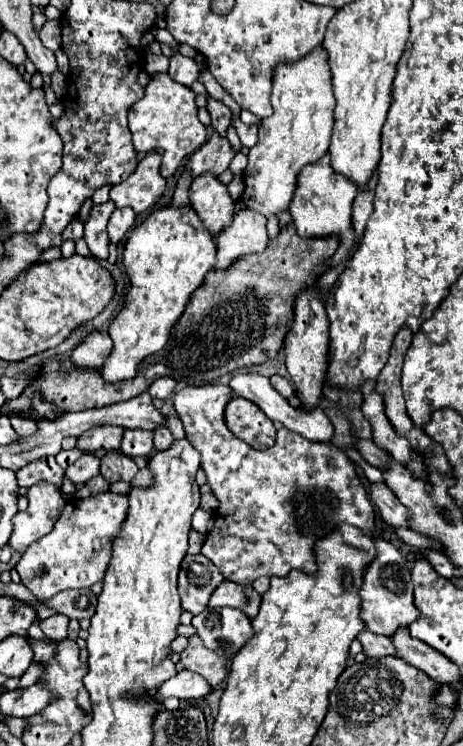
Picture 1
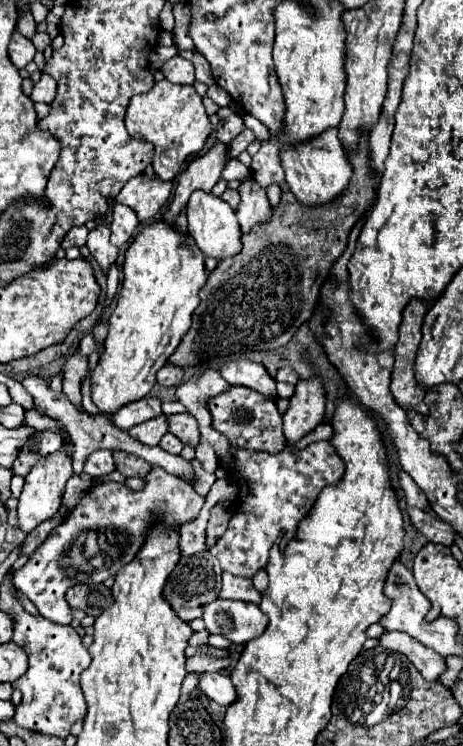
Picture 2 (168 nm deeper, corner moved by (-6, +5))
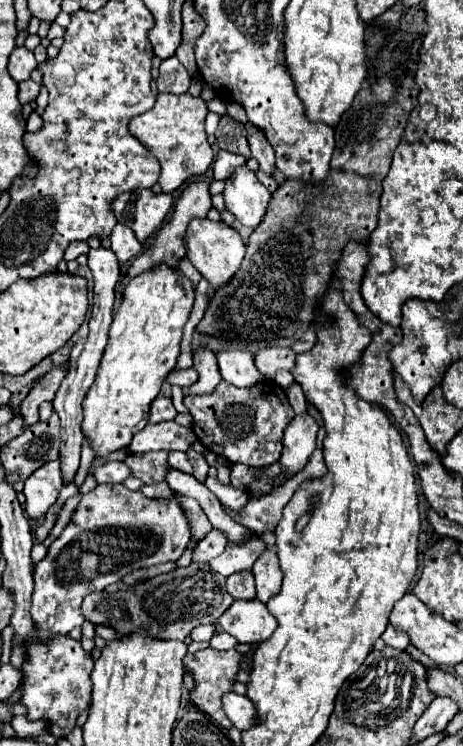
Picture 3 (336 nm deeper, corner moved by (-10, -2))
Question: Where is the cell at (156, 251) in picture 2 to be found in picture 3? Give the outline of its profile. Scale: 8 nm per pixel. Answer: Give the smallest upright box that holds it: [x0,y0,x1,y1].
[83,267,193,457]

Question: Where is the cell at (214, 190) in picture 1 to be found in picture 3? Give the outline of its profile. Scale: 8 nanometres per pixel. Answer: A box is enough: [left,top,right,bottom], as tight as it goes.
[185,217,245,289]

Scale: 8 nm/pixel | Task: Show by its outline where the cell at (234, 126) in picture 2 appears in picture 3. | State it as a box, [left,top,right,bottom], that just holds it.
[215,115,251,159]

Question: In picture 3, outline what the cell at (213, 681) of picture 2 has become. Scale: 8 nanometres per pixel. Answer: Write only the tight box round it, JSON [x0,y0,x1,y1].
[223,691,255,729]

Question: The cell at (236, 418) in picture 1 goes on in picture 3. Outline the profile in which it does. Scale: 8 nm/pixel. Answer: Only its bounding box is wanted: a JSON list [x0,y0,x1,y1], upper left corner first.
[185,381,295,467]

